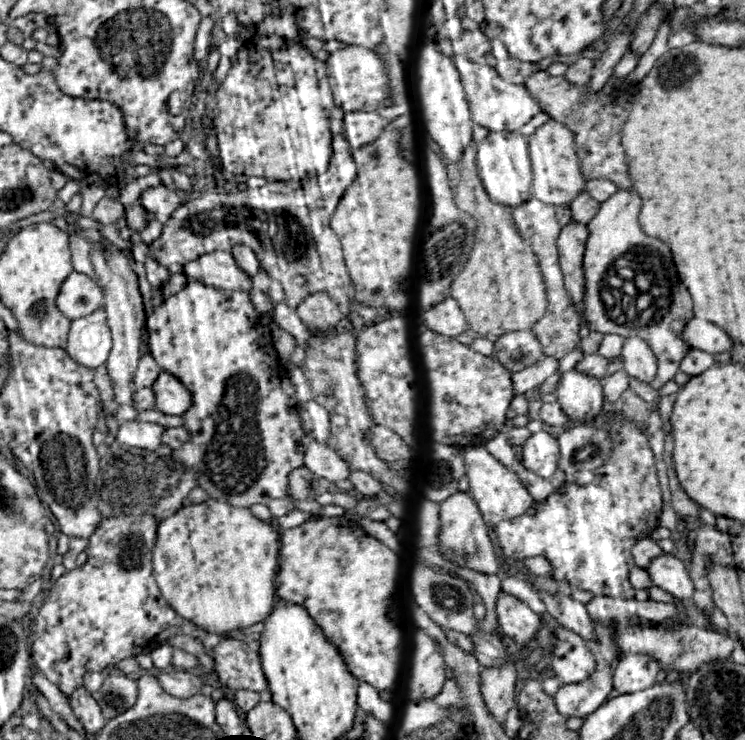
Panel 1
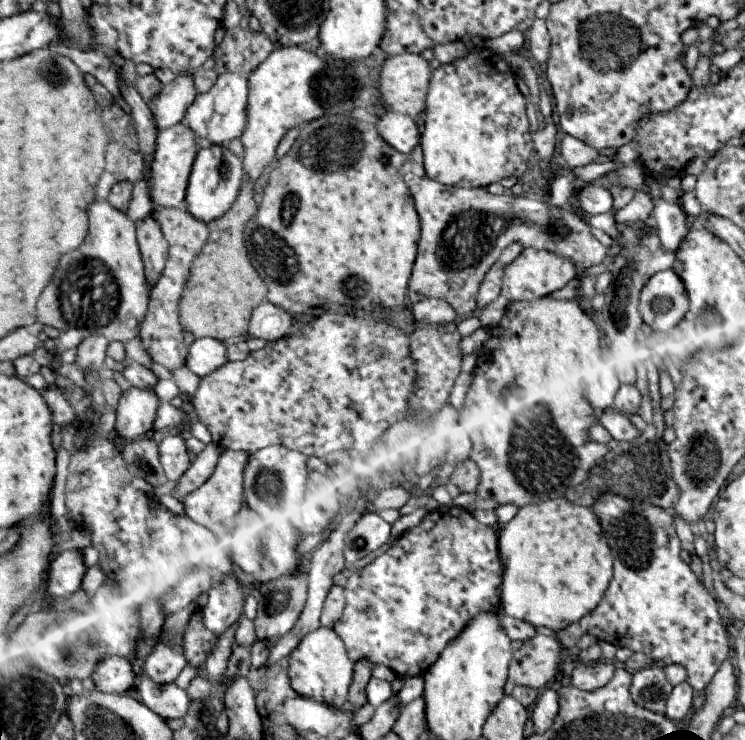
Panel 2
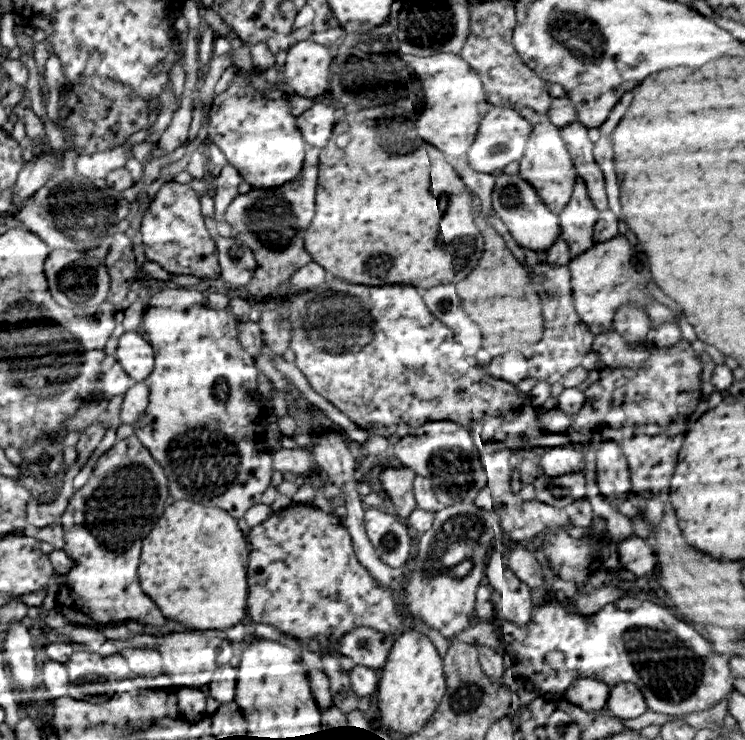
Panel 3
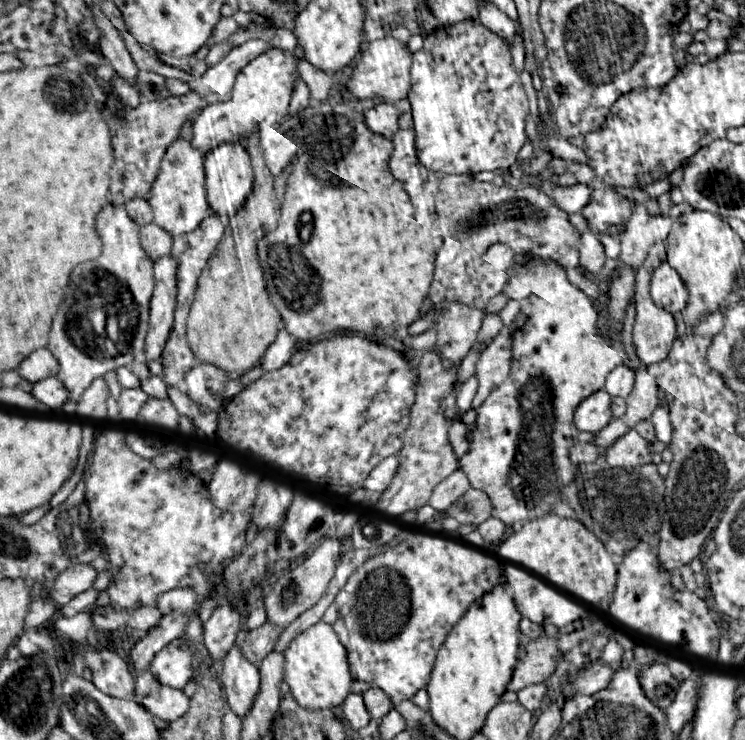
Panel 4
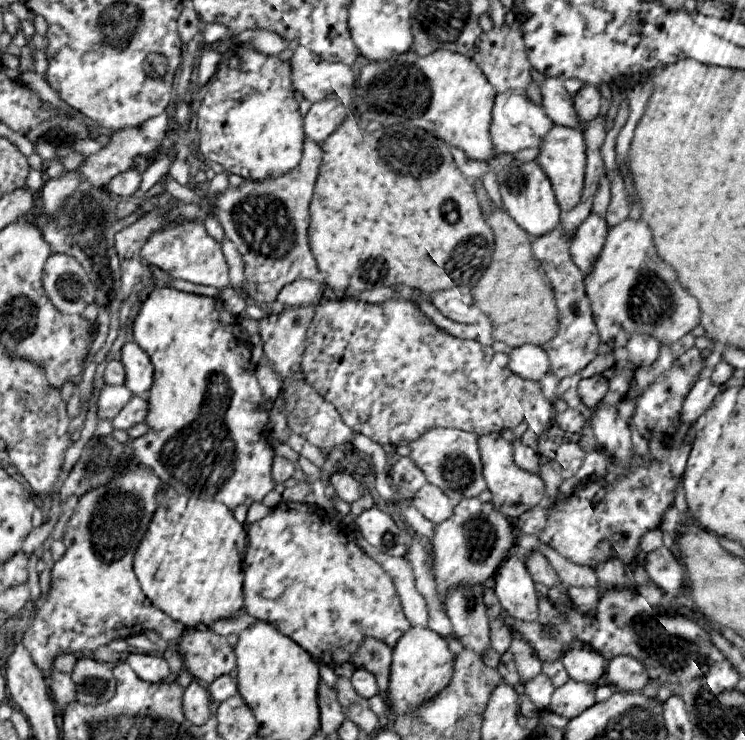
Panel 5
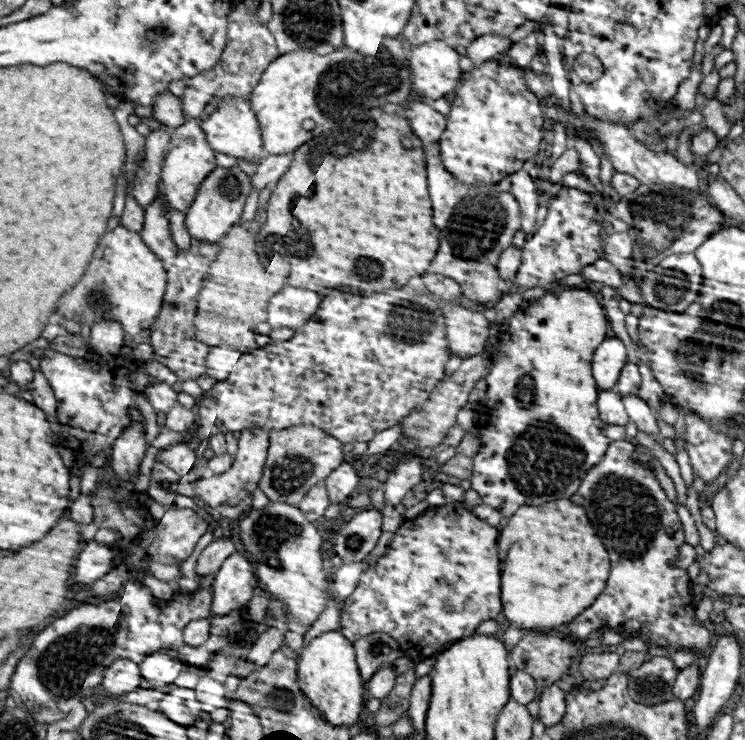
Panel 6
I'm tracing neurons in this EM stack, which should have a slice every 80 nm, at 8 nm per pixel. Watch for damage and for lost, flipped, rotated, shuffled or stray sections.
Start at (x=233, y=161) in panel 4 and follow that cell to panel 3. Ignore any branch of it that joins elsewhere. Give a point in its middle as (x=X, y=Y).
(x=514, y=200)

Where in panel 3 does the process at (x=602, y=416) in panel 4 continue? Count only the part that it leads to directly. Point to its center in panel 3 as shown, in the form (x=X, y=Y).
(x=135, y=356)

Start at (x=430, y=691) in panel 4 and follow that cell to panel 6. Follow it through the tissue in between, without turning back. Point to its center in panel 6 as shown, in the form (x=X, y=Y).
(x=469, y=683)

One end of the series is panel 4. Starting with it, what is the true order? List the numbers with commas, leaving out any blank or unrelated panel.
4, 1, 2, 5, 6, 3

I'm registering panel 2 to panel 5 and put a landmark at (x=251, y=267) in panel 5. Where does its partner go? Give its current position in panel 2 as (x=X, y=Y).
(x=477, y=282)

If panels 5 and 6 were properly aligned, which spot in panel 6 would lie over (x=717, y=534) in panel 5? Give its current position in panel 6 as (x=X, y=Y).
(x=29, y=533)

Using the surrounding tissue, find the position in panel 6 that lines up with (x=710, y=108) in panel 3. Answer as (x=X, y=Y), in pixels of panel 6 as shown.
(x=31, y=106)

